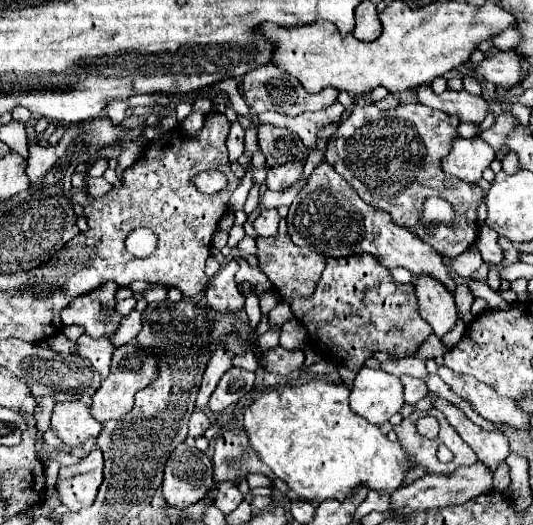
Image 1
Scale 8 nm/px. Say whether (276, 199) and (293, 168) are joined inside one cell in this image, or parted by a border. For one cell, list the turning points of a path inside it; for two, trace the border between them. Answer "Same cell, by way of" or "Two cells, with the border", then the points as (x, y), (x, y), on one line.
Two cells, with the border (268, 189), (283, 191), (295, 185), (303, 176)

